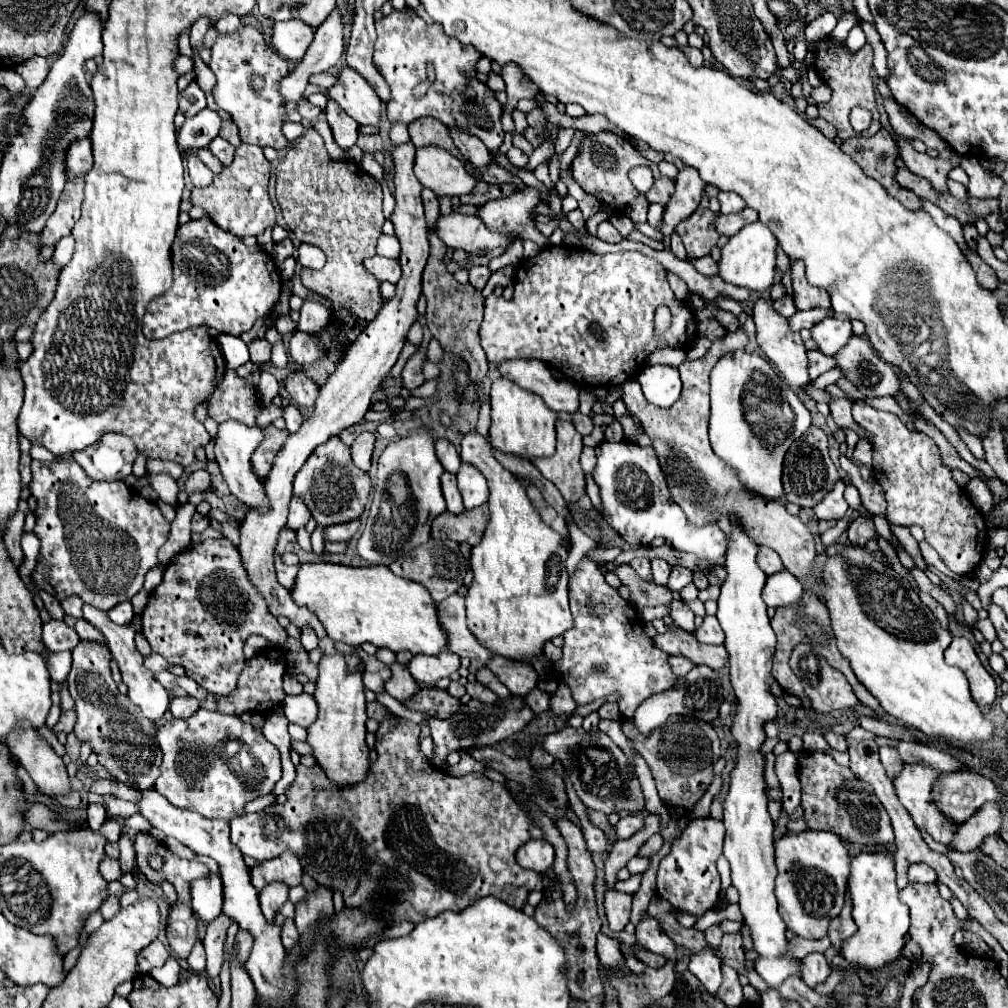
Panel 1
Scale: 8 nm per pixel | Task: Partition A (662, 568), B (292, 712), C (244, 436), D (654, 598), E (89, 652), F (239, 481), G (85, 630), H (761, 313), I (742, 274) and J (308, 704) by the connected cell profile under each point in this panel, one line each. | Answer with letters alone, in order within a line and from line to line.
A
B J
C F
D
E
G
H
I

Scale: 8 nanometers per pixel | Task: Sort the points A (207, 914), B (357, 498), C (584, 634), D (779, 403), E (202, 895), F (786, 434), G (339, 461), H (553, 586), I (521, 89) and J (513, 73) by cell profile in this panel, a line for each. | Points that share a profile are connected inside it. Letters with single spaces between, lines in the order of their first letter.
A E
B G
C
D F
H
I J

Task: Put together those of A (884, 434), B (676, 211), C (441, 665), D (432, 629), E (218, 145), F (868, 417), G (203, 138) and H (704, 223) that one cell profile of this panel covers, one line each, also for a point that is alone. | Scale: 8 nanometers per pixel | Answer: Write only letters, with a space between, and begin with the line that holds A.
A F
B
C
D
E
G
H

